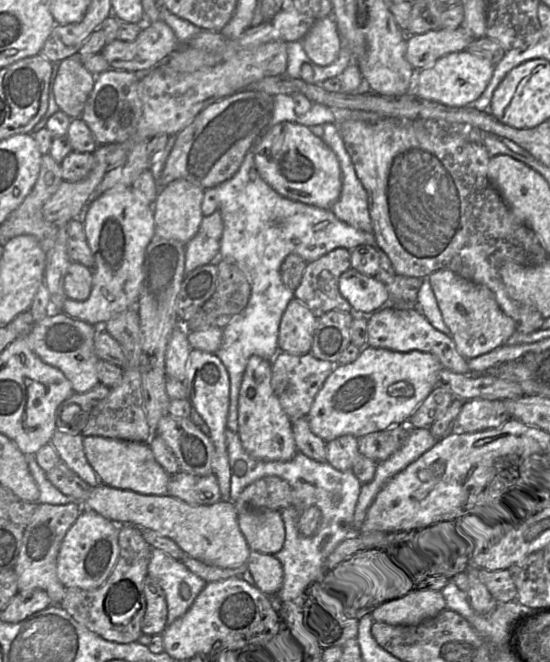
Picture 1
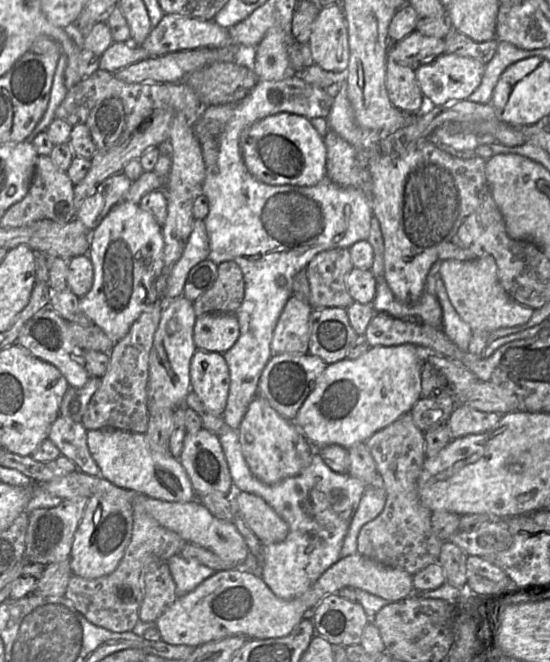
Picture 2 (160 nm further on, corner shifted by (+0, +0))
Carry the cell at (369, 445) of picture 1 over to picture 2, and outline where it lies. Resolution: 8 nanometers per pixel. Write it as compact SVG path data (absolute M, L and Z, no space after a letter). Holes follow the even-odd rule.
M409 413L374 433L365 445L383 479L386 502L383 511L361 528L357 552L413 576L427 566L438 563L444 543L433 532L432 512L422 504L418 492L418 479L426 459L424 432L415 425Z

